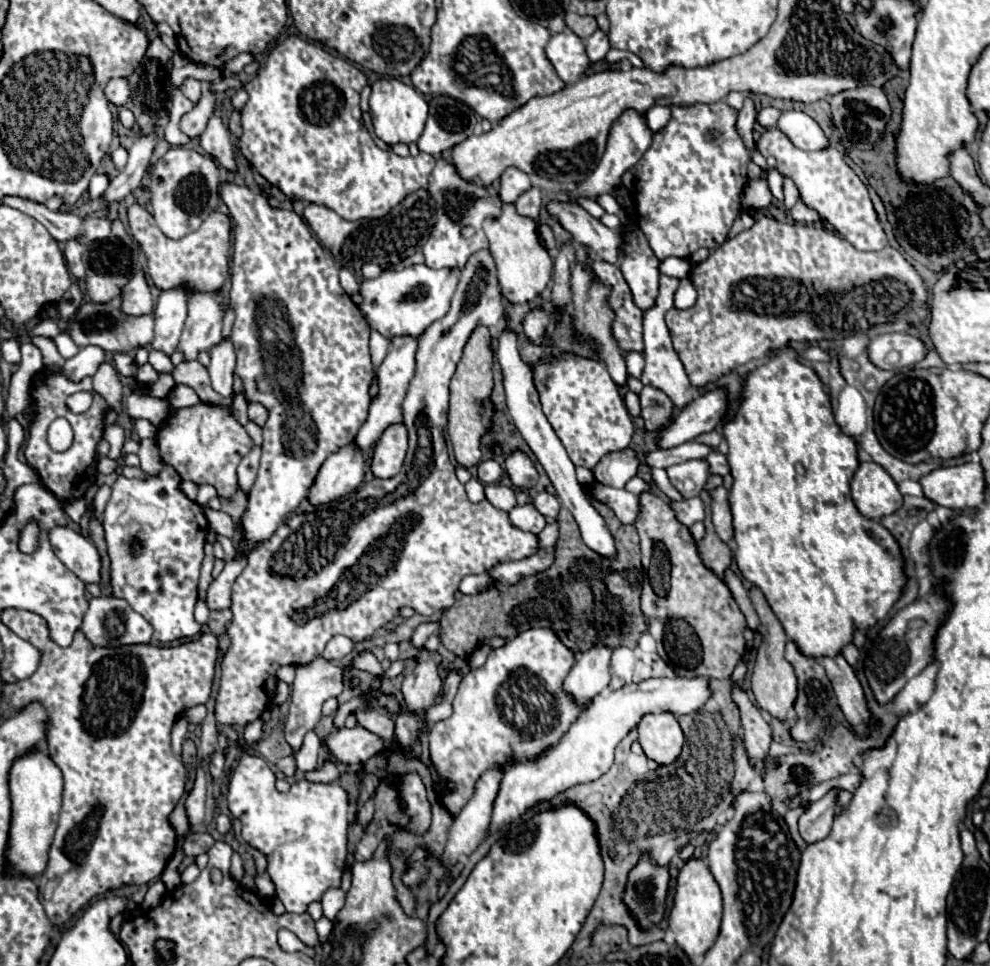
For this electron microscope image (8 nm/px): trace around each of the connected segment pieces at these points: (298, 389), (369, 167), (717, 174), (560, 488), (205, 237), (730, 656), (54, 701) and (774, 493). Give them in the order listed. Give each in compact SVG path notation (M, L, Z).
M223 184L221 198L235 226L231 266L231 306L237 314L231 330L237 352L235 372L245 382L247 398L251 402L261 402L269 410L269 420L263 426L261 466L241 520L243 538L235 554L237 560L273 536L287 514L307 498L325 458L353 442L367 418L373 366L369 356L369 324L365 324L359 308L341 288L339 268L331 252L317 242L305 220L293 210L271 208L261 194L247 186Z
M299 36L285 38L271 50L265 68L245 84L249 102L241 110L241 154L265 180L277 186L293 202L299 200L327 206L345 220L383 218L407 194L427 186L429 174L435 168L435 158L425 152L419 152L419 156L401 158L389 150L381 150L373 142L363 124L359 108L359 94L365 86L365 74L345 58L339 58L327 52L323 46L307 42Z
M727 102L693 104L689 108L673 106L669 124L653 134L651 148L635 164L637 182L633 188L633 200L637 226L645 232L645 238L659 260L669 256L687 258L701 246L715 250L727 240L729 228L741 212L741 196L747 184L747 164L751 162L751 152L745 148L735 122L737 110Z
M505 328L499 336L499 350L497 350L497 358L499 358L499 364L501 364L501 370L503 370L503 384L505 384L505 396L507 396L507 408L509 408L509 414L517 426L517 430L521 432L523 440L529 444L529 448L533 450L533 454L537 456L537 460L543 464L549 480L553 482L553 488L557 490L557 496L561 498L563 506L573 514L579 530L581 530L581 536L585 540L585 544L601 554L603 558L615 558L615 542L613 542L613 536L603 520L603 516L591 506L591 502L587 500L585 496L585 490L581 488L581 484L577 482L575 478L575 466L573 462L569 460L561 440L557 438L557 434L553 432L551 424L545 420L545 414L541 412L541 404L539 404L539 394L533 386L533 374L531 374L531 368L521 360L519 356L519 350L517 350L517 336Z
M139 204L129 206L127 216L129 216L131 234L141 244L149 262L149 274L159 290L167 290L183 284L189 290L209 292L223 286L229 274L229 234L231 234L229 216L221 212L213 212L195 232L175 242L157 228L153 216Z
M643 492L641 494L641 514L635 522L637 532L641 536L641 563L647 570L651 564L653 548L655 544L663 544L669 552L671 560L671 588L663 600L649 600L647 594L643 596L643 614L649 620L649 628L653 630L651 634L654 639L657 634L664 634L665 618L681 618L689 626L693 626L695 634L699 636L701 648L703 648L703 660L697 668L693 670L675 670L681 676L709 676L709 678L729 678L737 662L745 654L745 618L733 600L727 584L715 576L699 558L697 544L689 532L687 526L683 526L675 516L673 508L669 508L669 502L661 496L655 496L653 492Z
M7 608L1 614L1 620L7 628L11 628L17 636L21 636L23 640L31 642L33 646L37 646L43 652L41 664L35 670L33 676L29 676L27 680L15 682L15 684L5 684L3 686L3 698L15 708L21 710L25 708L29 702L39 700L51 720L51 728L47 734L47 754L49 758L59 766L59 770L63 772L63 780L65 780L65 788L63 788L63 808L61 808L61 818L55 830L55 838L49 850L49 866L47 870L41 874L39 878L39 900L45 906L45 912L49 916L49 920L57 926L63 926L71 914L75 914L79 908L83 908L91 898L105 894L109 890L119 890L121 886L141 886L147 884L155 878L161 878L167 862L171 860L175 846L177 846L177 834L173 832L171 824L169 824L169 814L175 808L175 804L179 802L179 798L185 794L185 766L181 762L181 758L173 756L171 750L171 728L179 716L179 712L183 708L193 708L197 704L205 704L209 694L211 694L211 686L213 686L213 676L215 676L215 660L217 660L217 636L213 632L201 632L199 638L183 642L179 646L153 646L153 644L129 644L125 648L97 648L93 644L89 644L89 640L85 640L85 634L81 630L75 632L75 638L71 642L71 646L61 648L55 642L51 642L49 638L49 628L47 622L33 612L27 610L17 610L17 608Z
M781 348L781 352L777 356L773 356L769 364L759 366L759 368L749 372L749 376L745 380L743 400L741 400L739 412L737 412L733 422L723 426L723 434L725 434L725 440L729 444L727 460L729 460L729 466L731 466L731 474L735 478L733 488L729 492L729 504L731 504L731 510L733 510L733 528L735 528L735 538L733 540L737 544L735 560L737 560L737 566L739 566L741 574L765 594L771 610L781 620L787 636L797 644L797 648L803 656L817 658L817 660L823 658L823 656L839 656L843 652L845 644L853 642L853 632L855 630L869 630L871 626L875 626L879 620L883 620L887 616L887 612L899 600L899 596L903 594L903 588L907 584L907 576L905 576L905 568L903 568L905 562L903 562L899 542L893 538L893 534L881 522L875 522L875 520L859 514L859 510L855 508L855 504L851 500L849 482L851 482L851 478L853 478L853 474L859 466L857 446L855 446L853 438L849 438L847 434L843 434L839 430L839 426L833 418L833 412L831 412L829 396L827 396L825 386L821 384L819 376L811 368L803 366L801 360L799 360L799 354L791 348Z

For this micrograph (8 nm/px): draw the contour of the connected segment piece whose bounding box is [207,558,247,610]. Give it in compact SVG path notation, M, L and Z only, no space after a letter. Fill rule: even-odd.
M241 558L237 562L227 562L223 572L211 582L211 586L207 590L209 610L225 610L231 606L231 586L233 586L233 580L245 568L245 562L247 562L245 558Z

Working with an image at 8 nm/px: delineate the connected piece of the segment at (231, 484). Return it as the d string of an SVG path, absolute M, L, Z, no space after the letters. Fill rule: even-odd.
M203 402L187 408L175 408L167 422L159 428L155 442L161 452L161 460L173 466L183 480L211 484L217 488L221 498L233 498L239 490L237 466L241 458L253 448L253 440L231 414L231 410Z

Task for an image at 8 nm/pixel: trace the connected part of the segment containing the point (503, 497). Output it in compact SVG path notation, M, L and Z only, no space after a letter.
M485 484L483 488L485 488L485 498L493 506L497 506L501 510L509 510L515 506L515 492L511 488L501 486L501 484Z

